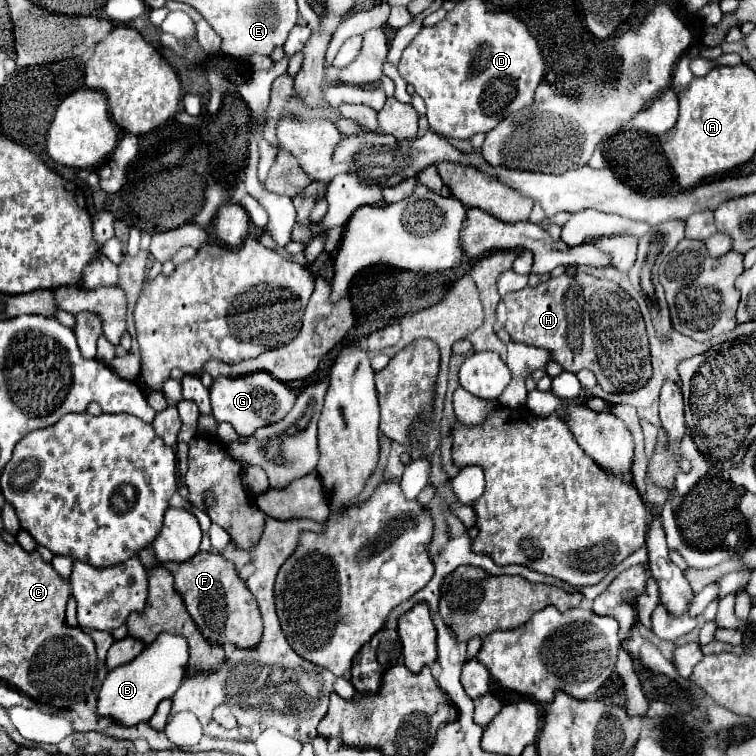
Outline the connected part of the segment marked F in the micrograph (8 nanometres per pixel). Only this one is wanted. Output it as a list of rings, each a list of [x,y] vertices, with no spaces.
[[[196,553],[196,557],[184,563],[164,563],[174,575],[174,589],[182,595],[188,613],[192,615],[198,631],[212,641],[212,645],[234,645],[238,649],[254,649],[262,637],[262,615],[254,595],[246,589],[246,583],[238,577],[234,563],[222,555]]]

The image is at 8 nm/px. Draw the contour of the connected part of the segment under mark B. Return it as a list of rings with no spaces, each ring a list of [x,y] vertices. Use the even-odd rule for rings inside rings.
[[[160,633],[158,639],[140,653],[140,657],[108,673],[98,695],[98,715],[110,717],[114,723],[126,727],[148,721],[154,715],[158,703],[162,699],[172,697],[180,683],[184,681],[186,663],[188,663],[186,639]]]

